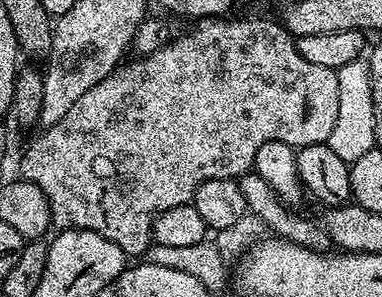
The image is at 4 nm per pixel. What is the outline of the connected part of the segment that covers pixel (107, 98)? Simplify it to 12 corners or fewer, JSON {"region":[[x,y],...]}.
{"region":[[202,19],[22,153],[55,230],[127,258],[269,140],[325,145],[335,70]]}

